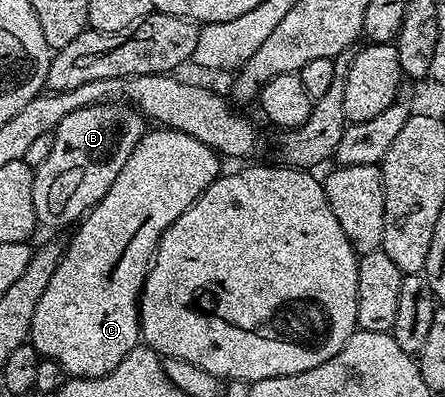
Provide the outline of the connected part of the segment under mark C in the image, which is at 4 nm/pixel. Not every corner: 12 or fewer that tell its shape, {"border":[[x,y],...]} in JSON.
{"border":[[147,130],[65,244],[29,343],[67,376],[139,346],[162,234],[223,160]]}

